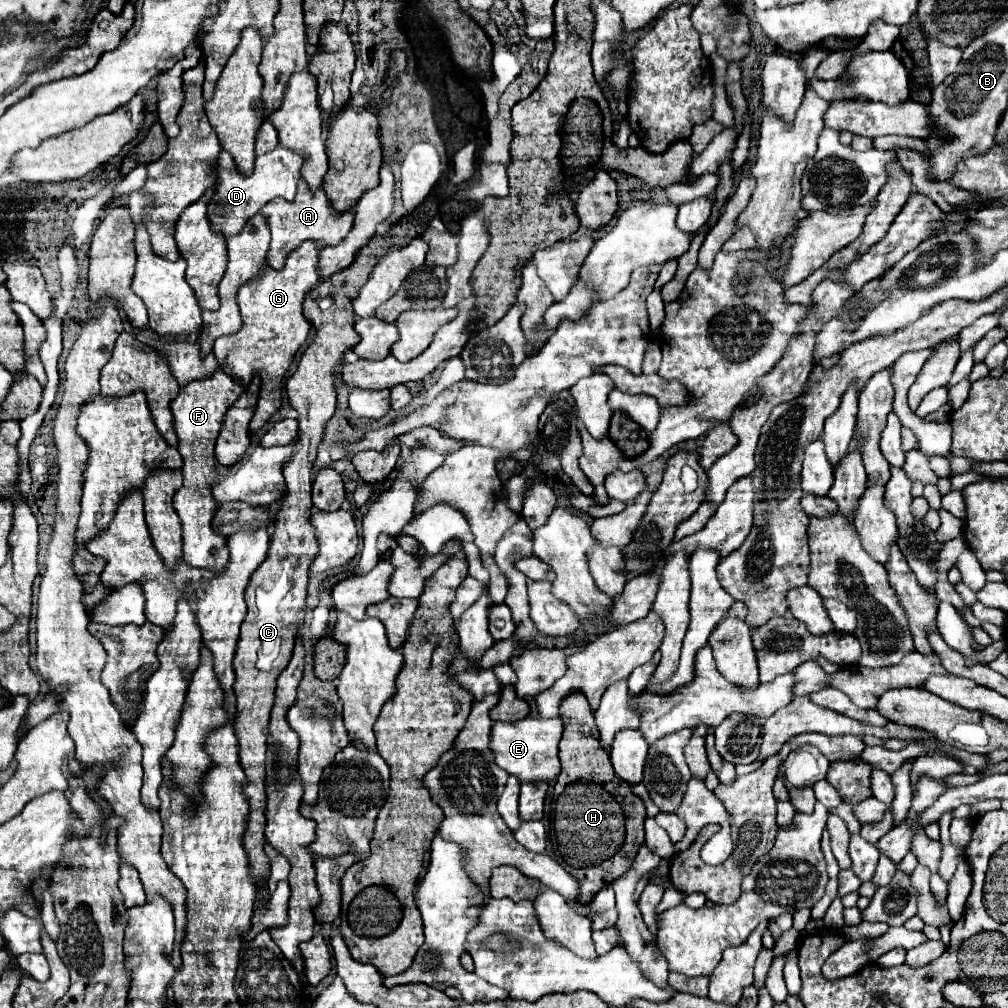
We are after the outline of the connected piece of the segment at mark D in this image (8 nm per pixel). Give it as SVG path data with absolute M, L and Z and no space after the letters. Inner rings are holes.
M280 144L274 150L270 150L268 154L258 156L254 172L250 176L244 176L236 168L234 158L228 152L220 152L216 194L212 196L212 200L208 204L208 218L214 226L214 230L222 232L224 236L236 234L244 226L244 220L248 220L248 216L254 216L256 212L260 212L260 208L266 202L270 202L278 196L292 200L296 194L296 182L300 180L300 166L302 166L302 156L294 154L292 150L288 150Z

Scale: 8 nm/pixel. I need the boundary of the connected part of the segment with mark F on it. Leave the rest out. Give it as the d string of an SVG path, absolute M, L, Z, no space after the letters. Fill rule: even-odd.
M218 368L212 376L186 384L170 404L174 414L174 430L180 440L178 452L184 458L184 466L182 466L184 484L174 494L174 508L182 520L182 530L184 530L184 560L190 566L208 568L212 572L220 572L228 562L226 536L216 534L212 530L212 516L218 508L216 500L212 500L212 490L210 490L212 476L216 476L214 442L222 428L224 412L236 402L242 390L244 386L234 376L228 376L222 368Z

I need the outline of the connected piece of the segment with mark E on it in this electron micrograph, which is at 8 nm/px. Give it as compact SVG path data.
M524 718L516 724L500 724L494 722L492 726L492 750L496 754L496 764L524 780L546 780L552 782L560 774L560 760L558 760L558 742L562 738L564 724L560 718Z

